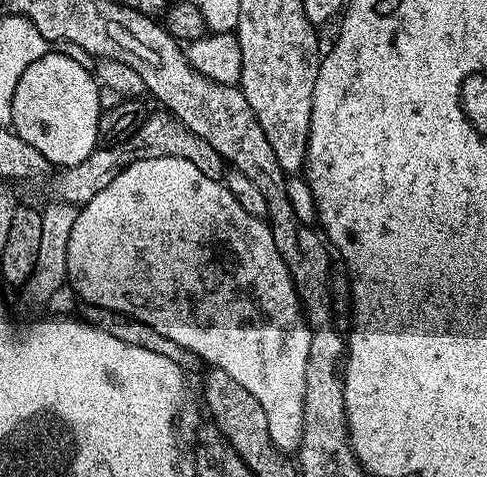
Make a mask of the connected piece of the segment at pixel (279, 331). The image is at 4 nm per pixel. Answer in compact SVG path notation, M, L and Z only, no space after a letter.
M159 156L139 160L120 170L118 178L106 186L99 194L94 194L90 202L86 202L77 211L74 230L70 230L68 243L68 280L76 287L78 295L88 304L97 304L123 316L138 318L138 322L146 322L146 326L154 326L158 334L166 338L174 338L178 346L186 350L194 350L198 358L204 360L205 365L218 371L230 374L235 382L258 400L269 419L270 442L273 447L283 454L292 454L297 451L302 442L302 406L306 398L306 357L310 354L310 334L304 313L300 306L300 299L294 290L294 282L286 270L286 262L282 262L282 254L278 254L278 246L274 246L274 234L268 229L267 219L246 214L229 190L227 183L206 178L194 166L194 162L186 162L186 158L173 156Z

